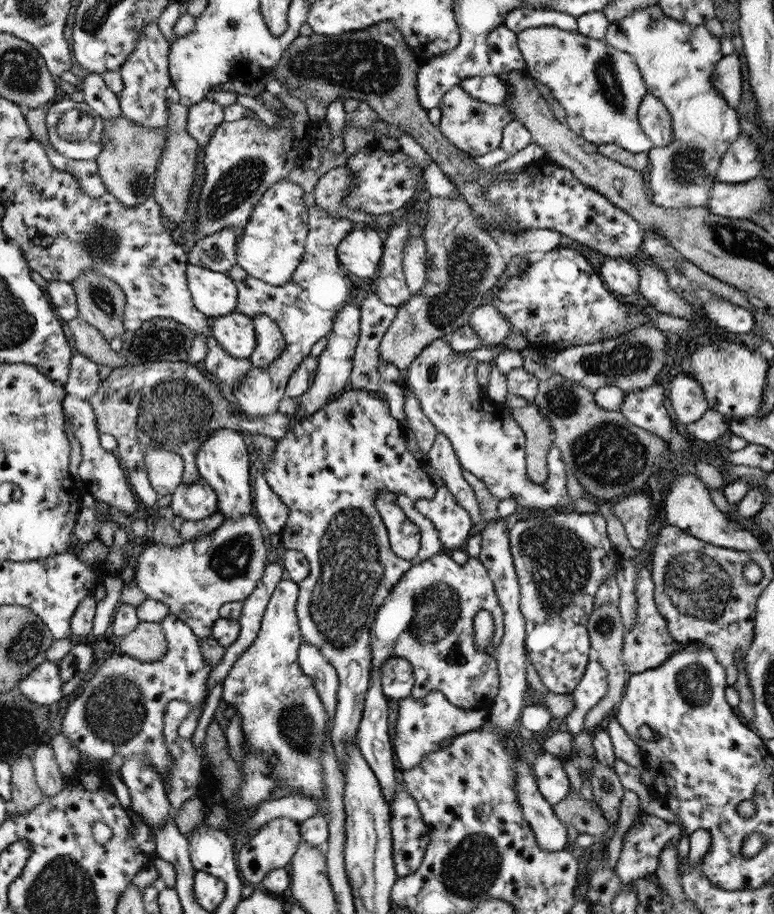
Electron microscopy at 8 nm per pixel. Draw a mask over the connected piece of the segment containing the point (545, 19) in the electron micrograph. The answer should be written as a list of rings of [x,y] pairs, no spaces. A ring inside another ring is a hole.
[[[530,5],[514,8],[508,14],[503,25],[516,35],[522,30],[536,28],[536,26],[554,26],[569,32],[579,33],[576,17],[549,8],[535,9]]]

